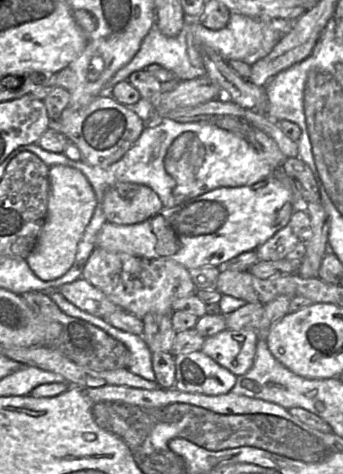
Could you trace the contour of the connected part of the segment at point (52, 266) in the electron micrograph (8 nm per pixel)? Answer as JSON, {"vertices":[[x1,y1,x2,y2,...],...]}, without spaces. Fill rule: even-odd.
{"vertices":[[54,165,49,168,49,181,47,215,38,240,25,259,34,274,44,281,61,277,72,266,78,243,97,205,95,192,80,170]]}

